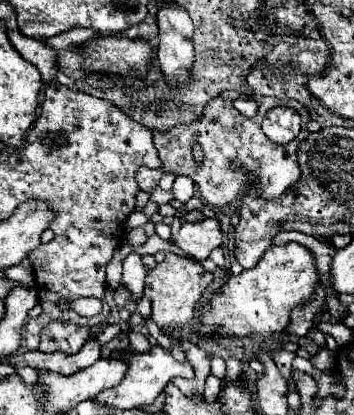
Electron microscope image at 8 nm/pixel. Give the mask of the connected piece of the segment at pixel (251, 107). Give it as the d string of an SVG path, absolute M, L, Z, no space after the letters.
M239 96L235 98L233 106L243 114L243 116L255 116L255 110L257 110L257 100L253 96Z

